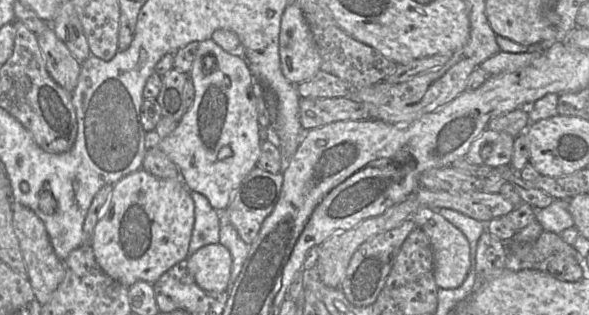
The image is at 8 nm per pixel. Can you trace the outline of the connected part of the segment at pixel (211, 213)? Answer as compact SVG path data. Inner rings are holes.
M191 191L195 204L195 222L189 246L189 254L200 248L220 243L220 212L215 210L209 200L201 193Z

